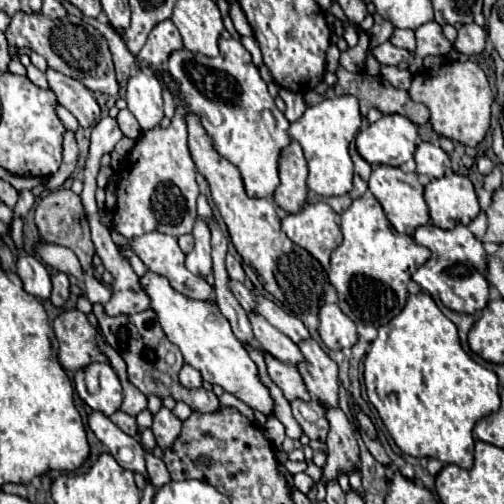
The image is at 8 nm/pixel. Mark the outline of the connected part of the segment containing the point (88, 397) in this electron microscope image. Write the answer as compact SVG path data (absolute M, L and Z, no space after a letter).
M92 362L74 372L74 388L78 396L102 414L114 414L122 404L122 384L108 362Z

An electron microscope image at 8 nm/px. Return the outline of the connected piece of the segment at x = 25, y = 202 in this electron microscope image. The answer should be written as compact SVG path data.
M30 190L21 191L19 193L18 202L13 209L14 212L13 219L16 218L16 216L24 218L24 216L26 216L26 214L28 214L28 212L34 206L35 199L36 197L32 194Z

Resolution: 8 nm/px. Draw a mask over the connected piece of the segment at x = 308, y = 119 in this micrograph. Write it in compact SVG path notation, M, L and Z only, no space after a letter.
M338 96L324 98L316 106L306 108L300 120L292 122L288 128L290 138L298 140L304 158L308 162L308 190L314 190L320 196L342 196L352 190L352 160L348 154L350 142L356 138L360 128L360 110L356 96Z

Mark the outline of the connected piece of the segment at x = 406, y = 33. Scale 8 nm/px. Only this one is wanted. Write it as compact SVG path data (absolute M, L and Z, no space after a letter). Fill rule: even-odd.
M394 30L392 36L390 36L390 42L398 48L406 48L408 52L414 54L414 48L416 48L416 40L414 40L414 32L412 30Z

